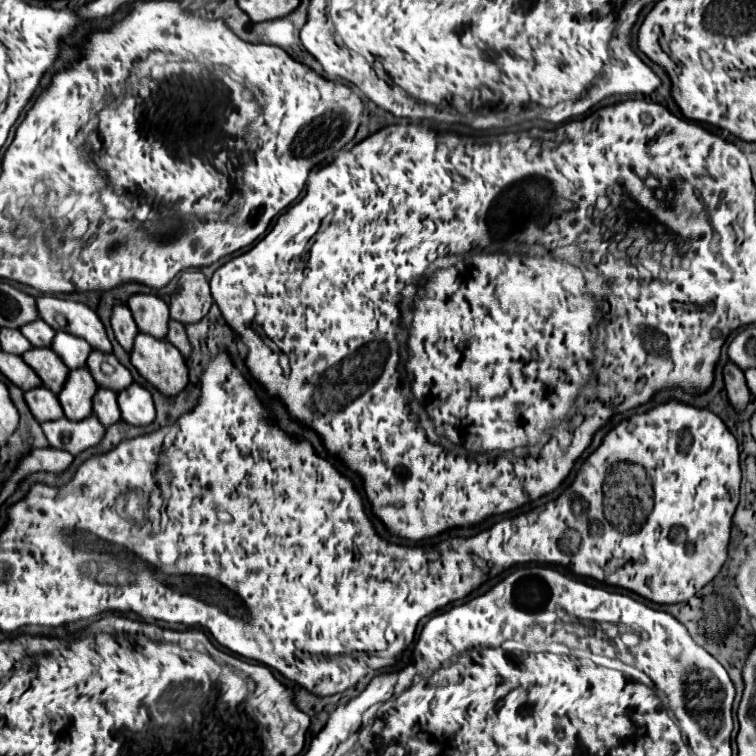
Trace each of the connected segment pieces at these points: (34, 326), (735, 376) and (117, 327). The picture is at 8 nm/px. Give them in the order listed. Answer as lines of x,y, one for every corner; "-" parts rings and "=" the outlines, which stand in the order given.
34,320
28,322
20,328
20,332
24,332
24,336
30,340
32,346
50,346
52,342
52,328
48,324
44,324
44,320
=
728,360
722,368
722,374
724,374
726,392
728,392
732,406
736,406
736,410
742,410
748,404
748,398
750,398
750,390
746,386
744,372
732,360
=
114,304
110,322
112,322
112,330
114,330
116,340
120,342
120,346
126,352
130,352
132,340
134,340
134,336
138,332
138,326
136,326
136,322
134,322
132,312
128,310
128,306
126,304

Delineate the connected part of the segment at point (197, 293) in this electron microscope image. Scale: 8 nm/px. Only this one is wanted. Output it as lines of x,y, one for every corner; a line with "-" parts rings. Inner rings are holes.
186,270
178,280
178,294
170,302
170,316
182,324
202,320
212,306
210,284
200,270

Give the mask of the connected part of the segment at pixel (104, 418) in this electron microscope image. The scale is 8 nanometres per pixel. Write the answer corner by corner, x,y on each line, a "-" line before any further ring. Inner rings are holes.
98,388
98,392
92,398
92,408
96,412
96,418
104,424
110,426
120,420
120,408
116,402
116,392
110,388

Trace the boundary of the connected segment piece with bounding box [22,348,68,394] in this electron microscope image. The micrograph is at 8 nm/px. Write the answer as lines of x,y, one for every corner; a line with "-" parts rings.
30,348
22,354
22,360
40,376
42,384
52,390
54,394
60,390
60,384
64,384
64,376
68,374
66,364
52,352
50,348

